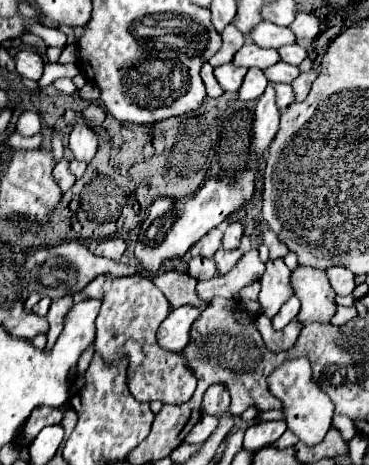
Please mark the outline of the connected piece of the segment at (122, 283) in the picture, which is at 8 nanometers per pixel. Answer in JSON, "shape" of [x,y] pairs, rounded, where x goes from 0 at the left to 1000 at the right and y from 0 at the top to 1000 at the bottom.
{"shape":[[[360,591],[306,600],[285,639],[274,669],[263,677],[263,725],[257,755],[279,763],[295,781],[322,772],[333,759],[350,763],[350,802],[344,824],[350,841],[371,862],[436,862],[463,871],[491,871],[518,858],[534,815],[501,789],[501,776],[485,759],[447,755],[425,742],[420,716],[442,686],[458,677],[463,660],[447,634],[409,609],[404,596]]]}

